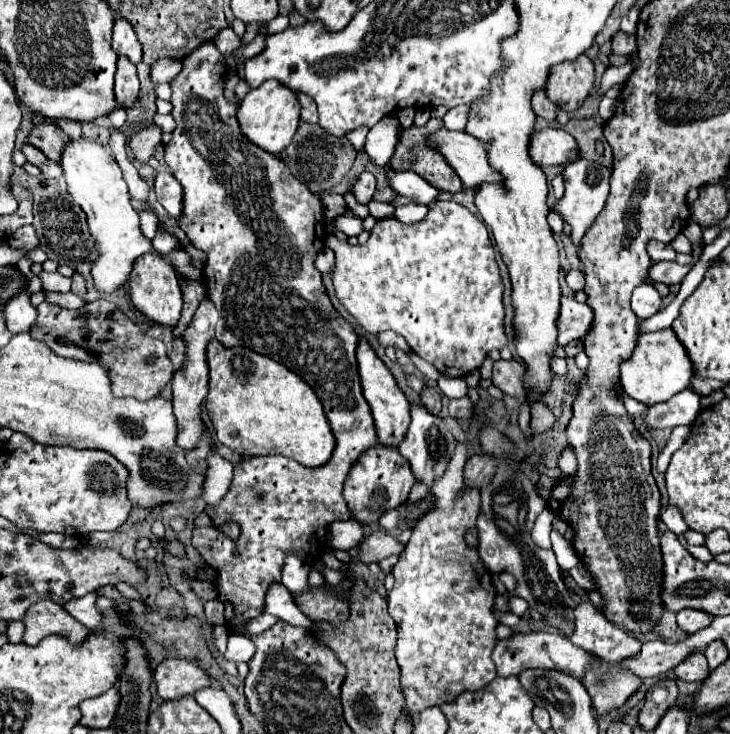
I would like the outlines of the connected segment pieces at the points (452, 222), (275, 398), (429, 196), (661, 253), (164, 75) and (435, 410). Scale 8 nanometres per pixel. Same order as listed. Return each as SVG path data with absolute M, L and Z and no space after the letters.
M435 202L429 210L429 214L425 216L425 220L417 222L417 224L401 224L395 218L385 218L385 220L377 220L369 240L365 244L353 246L349 242L341 242L335 236L329 236L325 242L337 258L337 266L333 270L333 284L335 284L335 294L339 298L339 302L347 308L347 312L361 324L361 328L365 328L371 334L379 334L383 330L393 330L397 334L401 334L407 344L411 346L411 350L421 356L423 360L431 362L443 376L451 376L451 378L465 378L471 370L479 368L481 362L485 360L485 356L497 348L501 350L507 344L507 336L505 336L505 328L503 328L503 284L501 284L501 276L499 276L499 268L495 262L495 252L493 252L493 244L489 240L489 232L487 226L483 224L483 220L479 220L475 214L471 214L465 206L457 204L457 202Z
M211 340L207 346L207 364L209 364L209 394L205 398L205 410L211 418L211 424L217 432L217 440L221 444L229 446L241 456L283 454L309 468L323 466L331 458L335 438L323 414L321 402L297 374L253 350L245 350L241 346L225 348L217 340Z
M389 170L387 172L387 184L401 196L407 196L415 202L421 202L421 204L431 204L435 202L439 190L433 188L429 182L425 182L419 174L411 172L411 170L405 170L405 172L395 172L395 170Z
M651 240L647 244L647 254L651 262L661 262L661 260L675 260L675 250L671 244L663 244L657 240Z
M161 58L151 66L151 80L153 80L153 84L171 82L179 72L181 72L181 60Z
M425 388L423 392L421 392L421 402L423 402L423 406L431 412L431 414L439 414L441 412L441 396L433 390L433 388Z

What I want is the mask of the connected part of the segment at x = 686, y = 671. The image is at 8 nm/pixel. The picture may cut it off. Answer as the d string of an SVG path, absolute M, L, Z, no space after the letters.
M691 654L675 668L677 680L683 682L703 682L709 676L709 666L703 654Z

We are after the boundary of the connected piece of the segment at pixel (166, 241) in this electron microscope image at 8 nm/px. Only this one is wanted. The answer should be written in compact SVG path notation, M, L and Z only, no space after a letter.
M157 232L157 236L153 238L153 248L155 248L155 252L161 254L163 258L165 258L173 248L175 248L175 244L177 244L175 238L171 238L171 236L163 234L163 232L161 232L161 234Z

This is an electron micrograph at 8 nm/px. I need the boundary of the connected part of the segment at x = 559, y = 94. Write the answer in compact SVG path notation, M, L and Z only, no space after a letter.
M581 54L571 62L561 62L549 70L549 78L545 84L545 94L551 102L571 112L583 104L583 100L593 90L595 70L593 62Z

